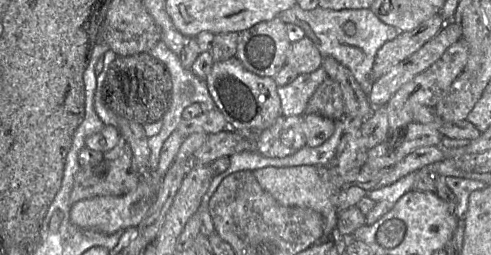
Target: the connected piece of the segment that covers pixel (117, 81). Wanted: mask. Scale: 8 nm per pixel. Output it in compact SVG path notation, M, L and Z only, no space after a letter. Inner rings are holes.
M149 53L117 56L102 85L102 102L108 111L142 126L162 120L172 96L172 80L164 63Z

